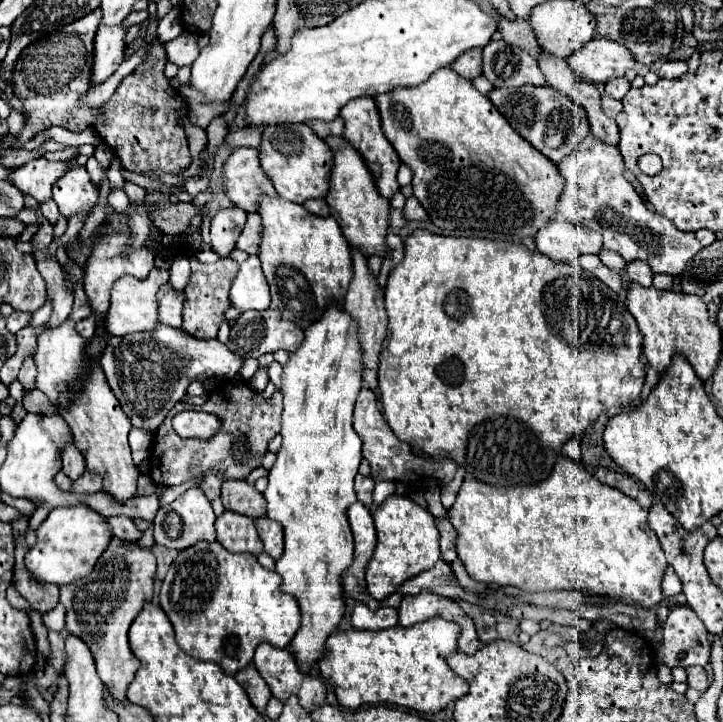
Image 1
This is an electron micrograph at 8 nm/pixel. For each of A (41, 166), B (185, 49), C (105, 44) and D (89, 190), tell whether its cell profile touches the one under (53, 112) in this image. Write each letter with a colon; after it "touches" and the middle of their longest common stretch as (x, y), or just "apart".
A: apart
B: touches (165, 52)
C: touches (93, 54)
D: apart

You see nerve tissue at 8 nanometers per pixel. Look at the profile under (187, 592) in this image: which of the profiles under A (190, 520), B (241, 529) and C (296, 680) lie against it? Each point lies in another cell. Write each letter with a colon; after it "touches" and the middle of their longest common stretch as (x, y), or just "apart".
A: touches (196, 543)
B: touches (233, 552)
C: touches (271, 645)

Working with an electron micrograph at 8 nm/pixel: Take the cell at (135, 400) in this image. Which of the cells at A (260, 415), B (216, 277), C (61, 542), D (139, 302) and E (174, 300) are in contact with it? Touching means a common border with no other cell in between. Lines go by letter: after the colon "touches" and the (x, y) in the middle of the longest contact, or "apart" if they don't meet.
A: touches (160, 425)
B: touches (196, 337)
C: apart
D: touches (135, 332)
E: touches (170, 325)

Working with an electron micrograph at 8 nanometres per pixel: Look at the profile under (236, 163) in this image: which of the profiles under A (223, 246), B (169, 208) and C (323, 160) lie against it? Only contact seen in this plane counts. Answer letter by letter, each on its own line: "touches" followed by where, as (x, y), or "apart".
A: touches (240, 208)
B: apart
C: touches (265, 173)

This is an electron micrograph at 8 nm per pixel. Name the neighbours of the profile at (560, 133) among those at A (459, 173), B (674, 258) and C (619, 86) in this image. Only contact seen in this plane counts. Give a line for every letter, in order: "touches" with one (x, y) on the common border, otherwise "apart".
A: touches (518, 133)
B: touches (574, 147)
C: apart

